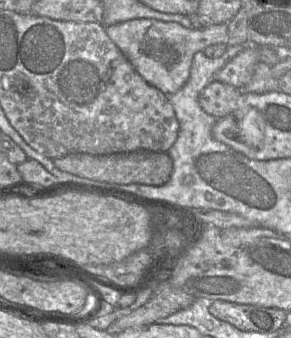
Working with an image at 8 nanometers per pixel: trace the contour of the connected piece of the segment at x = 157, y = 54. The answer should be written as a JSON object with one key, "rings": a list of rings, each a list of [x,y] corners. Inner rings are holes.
{"rings":[[[140,18],[106,26],[105,32],[149,85],[164,94],[170,94],[177,92],[188,81],[196,52],[203,51],[209,45],[227,44],[228,26],[221,23],[195,29],[186,28],[177,22]]]}

